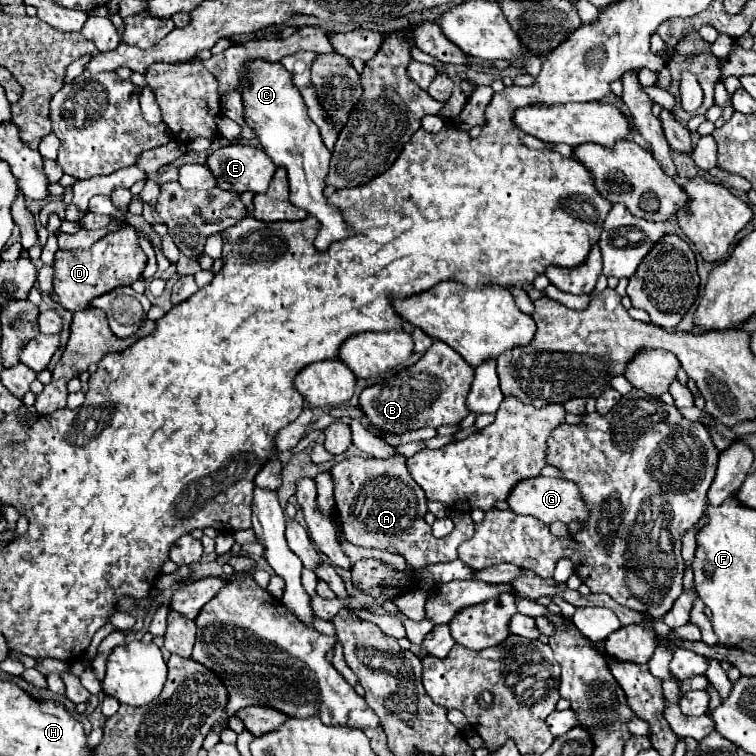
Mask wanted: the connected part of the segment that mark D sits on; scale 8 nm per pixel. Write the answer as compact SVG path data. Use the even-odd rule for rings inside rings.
M126 225L114 233L108 233L88 249L80 251L62 251L58 249L54 259L54 277L50 299L62 305L66 311L82 311L88 307L92 297L100 297L122 285L132 285L140 279L146 267L146 253L138 243L136 229Z

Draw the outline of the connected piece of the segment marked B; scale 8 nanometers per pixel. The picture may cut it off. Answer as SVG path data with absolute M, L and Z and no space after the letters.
M434 341L432 347L414 365L400 369L382 383L362 389L358 395L358 407L368 417L370 425L388 433L406 433L426 425L458 425L470 411L466 409L466 397L470 383L474 379L474 369L454 353L442 341Z

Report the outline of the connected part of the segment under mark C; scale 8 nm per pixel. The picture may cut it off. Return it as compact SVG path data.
M254 61L240 77L240 87L246 111L246 123L258 133L264 151L278 167L286 167L290 181L290 203L308 211L318 219L320 231L314 239L318 251L326 251L330 243L350 237L354 231L346 225L342 211L328 203L324 197L326 173L330 165L330 151L322 143L320 131L306 113L300 91L292 83L292 75L280 63Z

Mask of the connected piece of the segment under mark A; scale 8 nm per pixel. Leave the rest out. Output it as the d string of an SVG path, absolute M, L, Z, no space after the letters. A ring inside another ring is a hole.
M396 455L390 459L374 457L348 457L330 469L334 477L334 501L342 521L344 537L358 547L376 547L390 553L400 553L410 567L426 567L442 561L458 559L458 545L474 535L474 521L470 513L454 511L453 531L442 539L432 535L430 525L424 521L426 495L422 487L412 481L406 469L406 457Z

